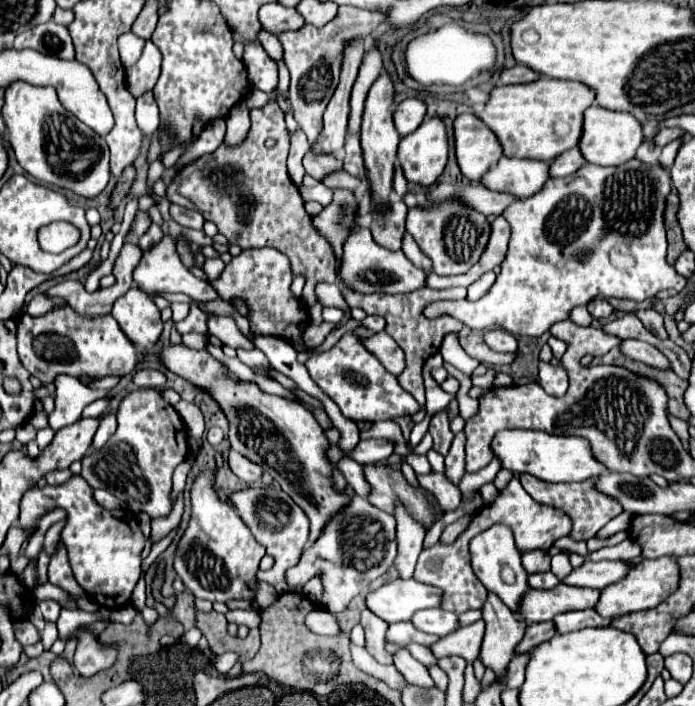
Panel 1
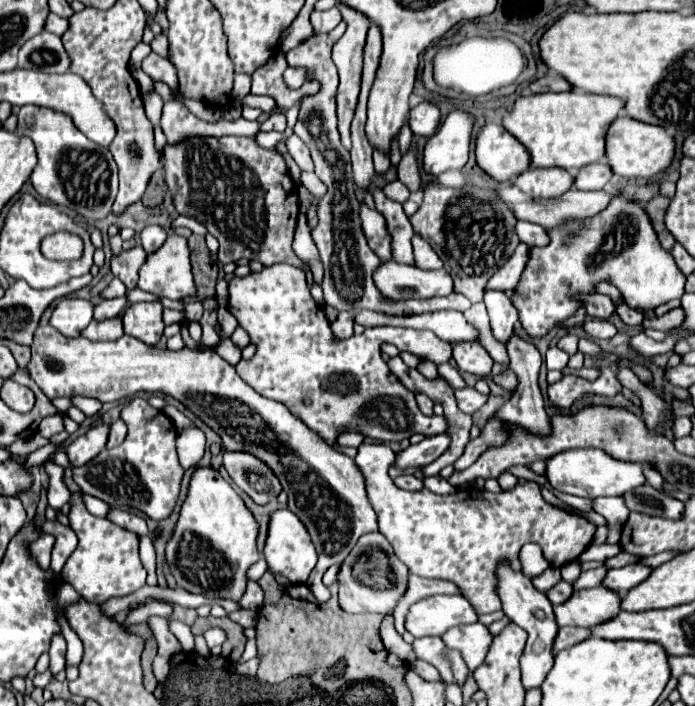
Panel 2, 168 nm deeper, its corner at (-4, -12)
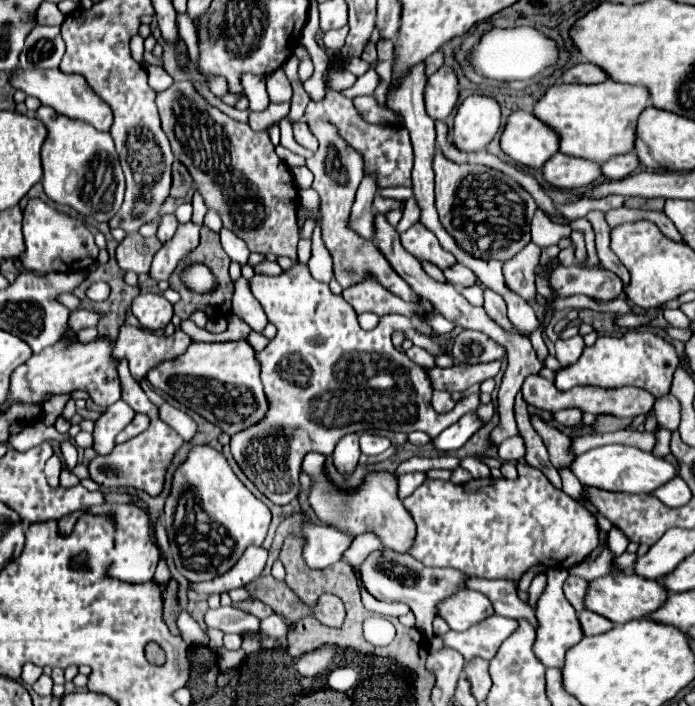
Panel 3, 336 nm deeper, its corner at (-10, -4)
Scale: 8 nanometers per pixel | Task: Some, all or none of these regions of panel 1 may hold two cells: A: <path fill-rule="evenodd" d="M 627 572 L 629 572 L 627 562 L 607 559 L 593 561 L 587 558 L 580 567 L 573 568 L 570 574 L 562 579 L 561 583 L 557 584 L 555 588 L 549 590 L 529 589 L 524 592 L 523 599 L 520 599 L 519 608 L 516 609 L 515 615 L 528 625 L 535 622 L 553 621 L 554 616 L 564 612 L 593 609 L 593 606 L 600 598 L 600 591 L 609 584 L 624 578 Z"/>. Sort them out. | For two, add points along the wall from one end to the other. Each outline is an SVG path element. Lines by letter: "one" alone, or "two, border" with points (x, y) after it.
A: two, border (561, 583), (571, 584), (576, 587), (589, 587), (599, 591)

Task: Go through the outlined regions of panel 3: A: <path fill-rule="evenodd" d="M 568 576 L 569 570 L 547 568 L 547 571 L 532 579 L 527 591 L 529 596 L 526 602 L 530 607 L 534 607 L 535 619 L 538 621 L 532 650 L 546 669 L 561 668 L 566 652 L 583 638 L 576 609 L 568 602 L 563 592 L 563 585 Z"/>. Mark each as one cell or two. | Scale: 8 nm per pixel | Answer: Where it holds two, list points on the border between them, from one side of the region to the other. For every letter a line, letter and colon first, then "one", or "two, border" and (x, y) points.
A: two, border (546, 571), (546, 583), (534, 607)

